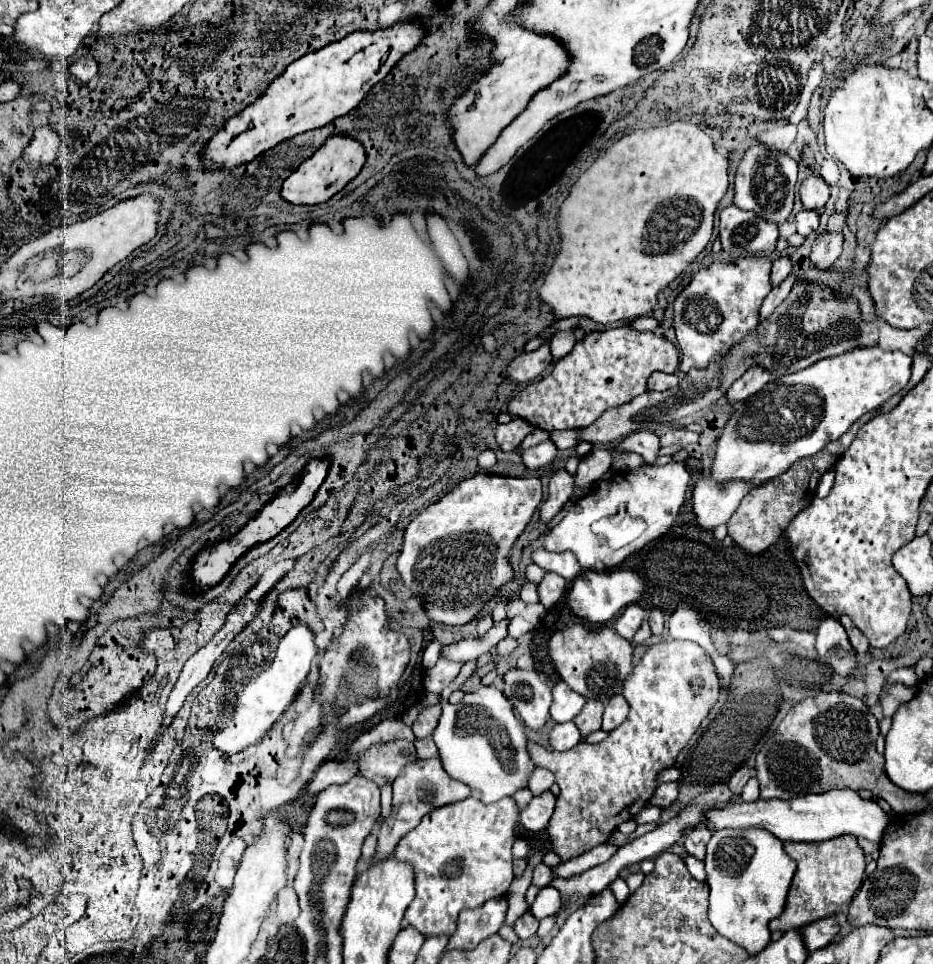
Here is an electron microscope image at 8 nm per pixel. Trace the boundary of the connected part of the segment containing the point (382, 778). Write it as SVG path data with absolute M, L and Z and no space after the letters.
M389 741L373 745L359 759L359 773L379 787L391 783L405 763L415 761L415 747L409 741Z

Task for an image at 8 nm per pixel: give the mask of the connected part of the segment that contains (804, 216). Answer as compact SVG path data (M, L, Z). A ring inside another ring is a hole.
M803 209L795 215L795 223L797 223L797 233L801 233L803 237L809 237L819 227L819 213Z

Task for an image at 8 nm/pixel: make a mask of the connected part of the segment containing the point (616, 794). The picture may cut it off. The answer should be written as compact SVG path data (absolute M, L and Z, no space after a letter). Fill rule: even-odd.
M661 641L653 645L641 661L635 665L633 673L625 679L623 683L623 697L631 705L631 711L627 719L609 733L607 739L603 739L597 745L591 745L587 741L577 743L577 747L557 753L557 751L547 751L537 743L529 741L529 751L533 755L533 763L537 767L549 769L557 777L557 785L561 789L561 795L557 799L557 807L553 813L553 819L547 825L547 834L553 851L561 857L561 861L569 861L573 857L583 855L585 851L607 843L611 833L629 819L635 819L635 815L649 803L653 797L659 781L657 775L663 769L669 769L675 765L677 755L681 749L689 743L693 733L699 729L701 721L709 715L711 707L717 703L719 697L719 681L715 667L709 659L709 655L697 647L691 641ZM699 677L703 679L703 687L699 693L693 691L691 681Z

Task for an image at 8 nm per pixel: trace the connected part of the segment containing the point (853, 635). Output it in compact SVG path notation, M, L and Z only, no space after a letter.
M841 617L839 621L841 621L841 625L843 625L845 631L847 631L847 635L849 635L849 643L853 645L853 649L857 651L857 655L867 653L870 648L869 641L867 637L855 627L855 623L853 623L849 617Z

